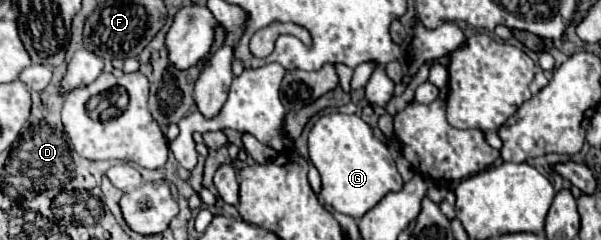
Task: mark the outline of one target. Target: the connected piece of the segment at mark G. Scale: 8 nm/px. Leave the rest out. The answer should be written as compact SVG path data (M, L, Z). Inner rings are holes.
M356 114L322 116L310 132L308 148L310 160L322 176L322 200L336 212L348 214L356 220L374 208L386 194L400 192L404 186L388 146L380 142L372 128Z

